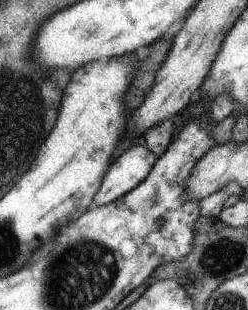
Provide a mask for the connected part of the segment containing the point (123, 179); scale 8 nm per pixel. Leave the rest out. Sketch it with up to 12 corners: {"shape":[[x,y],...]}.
{"shape":[[133,145],[106,172],[93,206],[133,191],[157,155]]}

